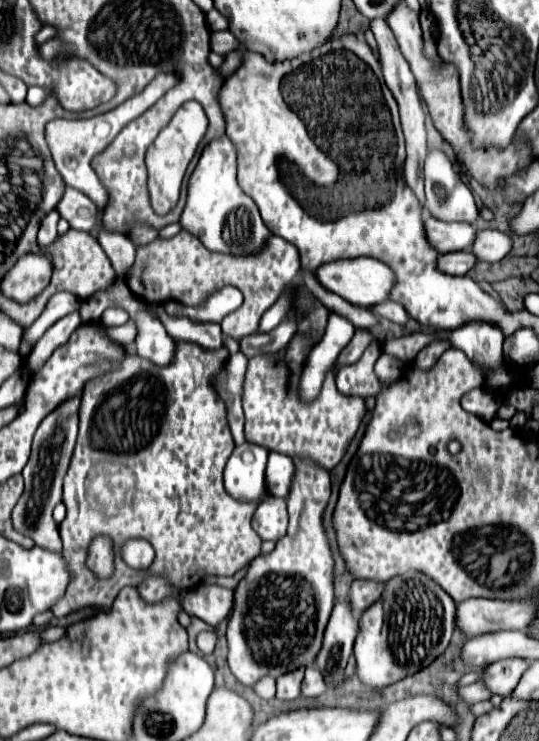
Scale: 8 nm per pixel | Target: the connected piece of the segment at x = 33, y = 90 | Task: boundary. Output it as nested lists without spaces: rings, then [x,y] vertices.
[[[28,87],[28,95],[26,95],[26,101],[30,103],[30,105],[40,105],[44,99],[46,99],[46,89],[42,89],[42,87]]]

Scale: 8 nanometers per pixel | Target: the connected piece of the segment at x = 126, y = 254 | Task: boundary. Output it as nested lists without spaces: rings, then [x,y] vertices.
[[[100,229],[98,241],[102,249],[108,253],[108,259],[112,261],[116,275],[126,277],[128,269],[134,265],[134,259],[136,259],[136,245],[128,237],[122,237],[118,233],[108,233],[102,229]]]

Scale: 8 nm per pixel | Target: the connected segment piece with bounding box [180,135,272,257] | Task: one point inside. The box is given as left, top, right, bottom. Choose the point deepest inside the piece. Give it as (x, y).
(218, 212)

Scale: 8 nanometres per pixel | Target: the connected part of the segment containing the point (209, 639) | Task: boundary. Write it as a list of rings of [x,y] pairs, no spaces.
[[[216,629],[204,631],[204,633],[198,635],[198,647],[200,647],[200,651],[202,651],[204,655],[212,653],[212,651],[214,651],[214,645],[216,645]]]

